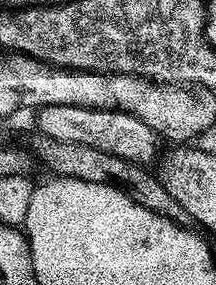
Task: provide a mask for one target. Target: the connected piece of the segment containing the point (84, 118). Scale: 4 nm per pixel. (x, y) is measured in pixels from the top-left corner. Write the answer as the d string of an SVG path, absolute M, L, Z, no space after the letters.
M51 104L40 107L36 114L36 133L51 136L51 140L64 140L66 144L87 144L91 148L111 152L111 156L119 156L128 162L149 164L153 157L153 161L158 157L159 135L147 124L143 124L143 120L122 110L100 110L75 104Z

